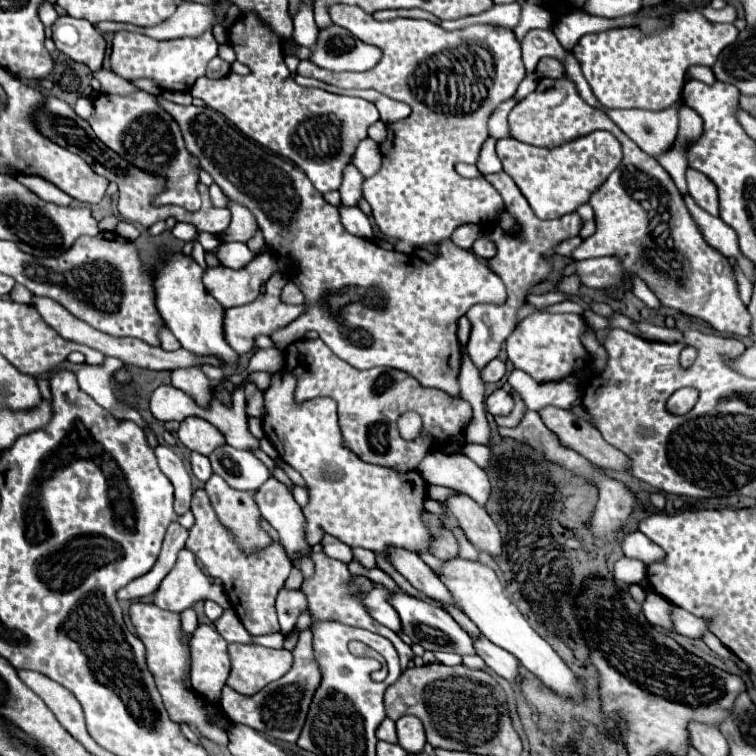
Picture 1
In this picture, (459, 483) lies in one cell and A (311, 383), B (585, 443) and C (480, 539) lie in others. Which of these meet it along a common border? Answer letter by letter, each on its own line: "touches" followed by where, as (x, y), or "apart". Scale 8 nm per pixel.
A: touches (425, 455)
B: apart
C: touches (471, 498)

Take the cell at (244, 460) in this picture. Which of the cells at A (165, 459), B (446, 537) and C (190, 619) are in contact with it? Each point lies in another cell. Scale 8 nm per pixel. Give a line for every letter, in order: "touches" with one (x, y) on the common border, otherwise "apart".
A: apart
B: apart
C: apart

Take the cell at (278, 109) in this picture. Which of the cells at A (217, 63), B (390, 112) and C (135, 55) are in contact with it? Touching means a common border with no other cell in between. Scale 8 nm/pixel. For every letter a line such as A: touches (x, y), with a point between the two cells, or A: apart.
A: touches (218, 78)
B: touches (367, 100)
C: touches (195, 81)

